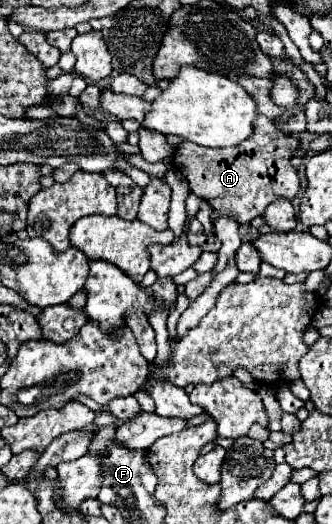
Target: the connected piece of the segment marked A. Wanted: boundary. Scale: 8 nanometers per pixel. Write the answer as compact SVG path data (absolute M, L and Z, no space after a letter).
M257 115L255 131L249 139L245 139L245 143L225 149L211 149L185 141L175 149L173 165L189 181L191 193L205 199L215 213L229 213L239 223L249 223L261 215L273 199L293 199L297 195L299 177L289 163L297 147L299 141L295 137L287 137L279 131L269 117Z

